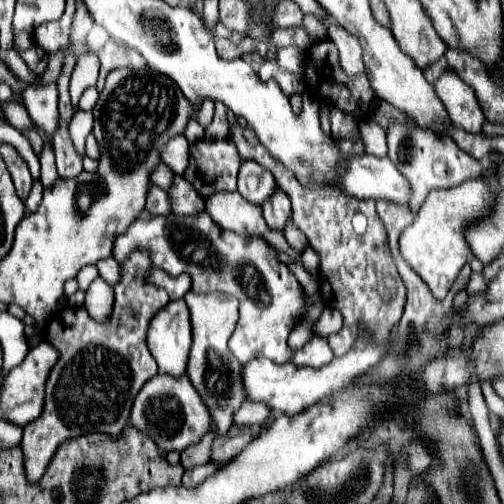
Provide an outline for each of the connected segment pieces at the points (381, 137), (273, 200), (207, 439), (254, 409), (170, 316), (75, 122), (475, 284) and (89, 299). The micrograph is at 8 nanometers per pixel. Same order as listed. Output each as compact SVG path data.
M364 119L360 121L360 133L362 133L362 141L366 145L366 153L368 155L376 155L376 157L384 157L388 153L388 145L386 145L386 131L374 123L372 119Z
M276 187L276 191L272 193L272 197L268 197L268 201L264 201L262 211L264 211L266 223L272 225L272 229L284 229L286 221L292 215L288 195L280 187Z
M208 431L208 433L202 437L200 443L190 445L188 449L184 449L184 451L182 451L182 467L184 467L184 469L192 469L192 467L196 467L196 465L208 463L208 459L210 459L210 445L212 445L214 437L216 437L216 433L214 433L214 431Z
M246 401L238 411L234 425L260 425L270 417L270 409L266 405L256 405L256 401Z
M184 299L170 301L148 327L148 349L158 363L160 373L180 377L186 373L188 353L192 345L190 313Z
M76 111L72 121L70 121L70 135L74 145L78 147L78 154L85 156L85 141L88 133L92 131L94 125L94 117L92 113L84 113L84 111Z
M472 273L470 275L470 281L466 285L466 291L468 295L476 295L476 293L482 293L486 289L486 281L482 277L482 273Z
M94 279L92 285L86 289L86 299L84 299L84 309L88 315L96 321L106 321L108 315L112 313L114 305L114 291L104 279Z

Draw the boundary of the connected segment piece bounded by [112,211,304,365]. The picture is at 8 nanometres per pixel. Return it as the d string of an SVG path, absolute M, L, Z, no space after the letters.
M148 211L140 213L132 227L128 227L128 233L122 233L116 237L116 243L112 247L112 257L116 261L124 261L134 249L148 249L152 253L152 263L154 267L160 267L168 275L176 277L180 273L188 273L192 277L192 291L194 293L228 293L240 301L240 321L238 327L230 339L230 351L236 355L236 359L246 365L248 361L256 357L268 357L274 363L286 363L292 357L292 351L288 347L288 335L294 327L294 317L302 311L304 307L304 291L296 277L290 273L290 269L278 259L278 253L264 243L264 239L246 239L236 233L230 233L222 227L218 227L208 213L198 214L193 217L150 217Z

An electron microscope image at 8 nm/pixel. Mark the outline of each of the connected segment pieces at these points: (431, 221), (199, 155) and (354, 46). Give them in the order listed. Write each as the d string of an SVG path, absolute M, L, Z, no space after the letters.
M488 177L464 181L462 185L446 191L430 191L426 201L420 205L412 225L408 225L400 235L398 245L404 261L408 261L408 265L422 277L436 299L444 299L448 295L454 279L468 261L470 249L464 241L464 229L470 225L470 221L490 213L496 191L498 183L490 181Z
M204 139L190 145L190 163L184 171L184 179L194 181L194 175L208 185L208 195L216 191L236 191L236 175L242 165L242 159L236 151L236 145L228 139Z
M330 17L330 19L324 19L322 23L324 23L324 27L326 27L328 39L338 47L342 69L344 69L348 75L362 73L362 71L364 71L362 49L360 49L360 43L356 41L356 37L352 37L348 31L340 29L340 25L336 25L336 23L332 21L332 17Z

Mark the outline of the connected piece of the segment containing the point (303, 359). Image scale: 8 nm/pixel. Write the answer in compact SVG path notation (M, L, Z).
M312 337L300 351L294 353L292 363L294 365L310 365L310 367L322 367L328 361L332 361L332 349L326 339Z

